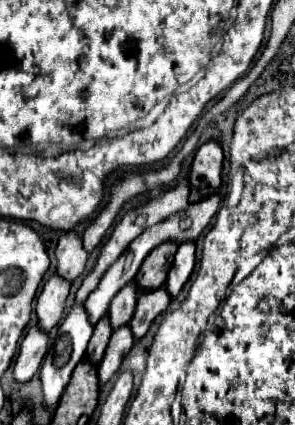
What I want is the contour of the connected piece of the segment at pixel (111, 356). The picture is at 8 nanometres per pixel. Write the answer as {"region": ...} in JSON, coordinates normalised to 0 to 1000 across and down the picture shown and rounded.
{"region":[[[417,762],[417,772],[397,772],[376,786],[369,814],[356,824],[349,847],[336,852],[336,899],[356,904],[363,894],[383,889],[383,880],[403,871],[403,856],[417,847],[417,838],[444,824],[451,814],[451,791],[444,791],[444,767]]]}

